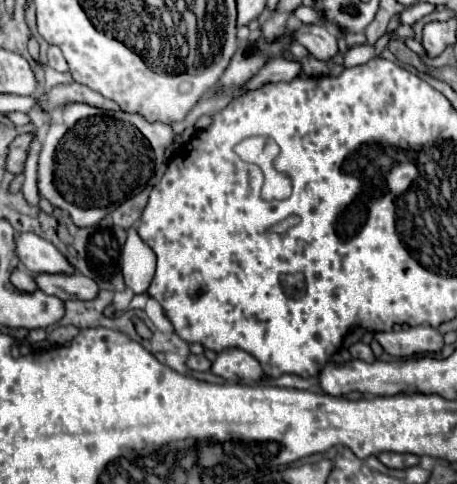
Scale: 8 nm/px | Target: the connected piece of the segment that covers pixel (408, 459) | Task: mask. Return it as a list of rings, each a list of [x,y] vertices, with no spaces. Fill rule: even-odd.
[[[382,452],[378,456],[378,460],[388,466],[388,468],[408,468],[408,466],[416,466],[420,462],[420,456],[416,454],[394,454],[394,452]]]

